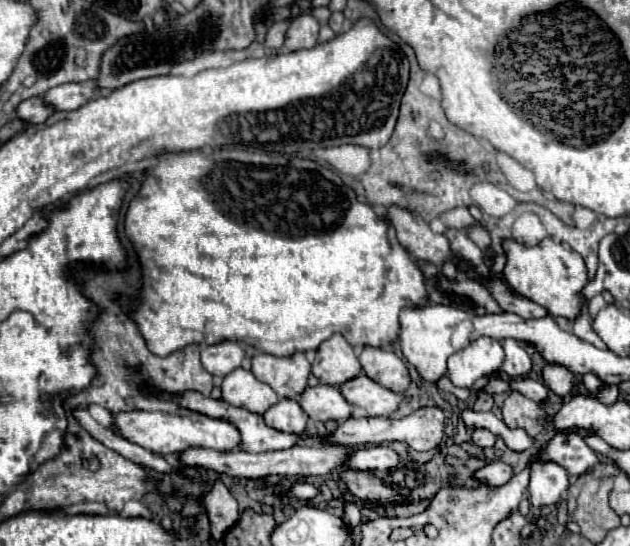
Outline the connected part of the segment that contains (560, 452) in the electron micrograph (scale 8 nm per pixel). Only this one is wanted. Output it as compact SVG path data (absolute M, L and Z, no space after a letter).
M558 432L542 452L542 460L562 464L570 476L580 476L596 466L598 454L576 432Z

